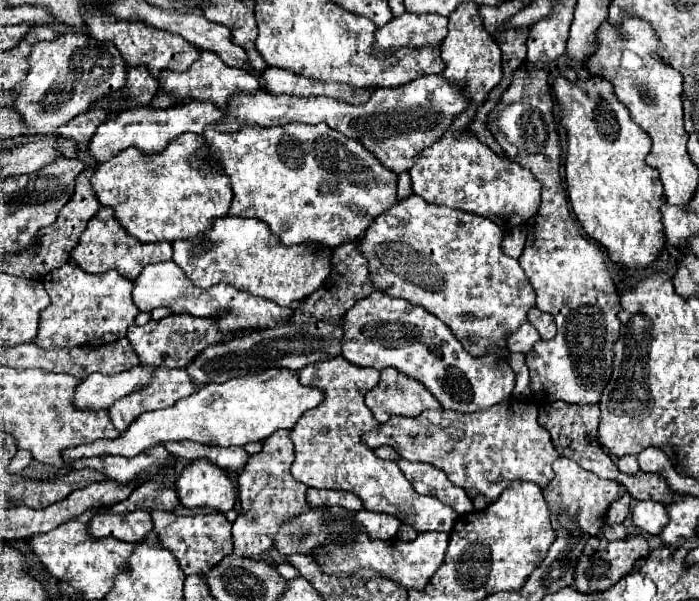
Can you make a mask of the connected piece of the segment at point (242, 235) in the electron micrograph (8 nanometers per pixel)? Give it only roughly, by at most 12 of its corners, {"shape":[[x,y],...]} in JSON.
{"shape":[[217,217],[175,241],[195,287],[227,283],[283,307],[331,273],[319,243]]}

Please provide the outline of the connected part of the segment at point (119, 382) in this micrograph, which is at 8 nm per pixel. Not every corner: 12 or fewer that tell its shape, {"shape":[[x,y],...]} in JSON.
{"shape":[[155,367],[89,375],[75,391],[75,407],[107,409],[149,385]]}

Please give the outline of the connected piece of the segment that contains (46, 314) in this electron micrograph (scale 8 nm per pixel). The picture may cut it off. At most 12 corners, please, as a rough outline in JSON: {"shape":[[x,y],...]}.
{"shape":[[115,269],[47,273],[39,347],[99,347],[139,309]]}

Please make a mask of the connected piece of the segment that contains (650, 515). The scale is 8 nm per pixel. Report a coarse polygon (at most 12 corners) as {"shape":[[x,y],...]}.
{"shape":[[639,501],[633,523],[649,535],[659,535],[669,523],[667,507]]}

